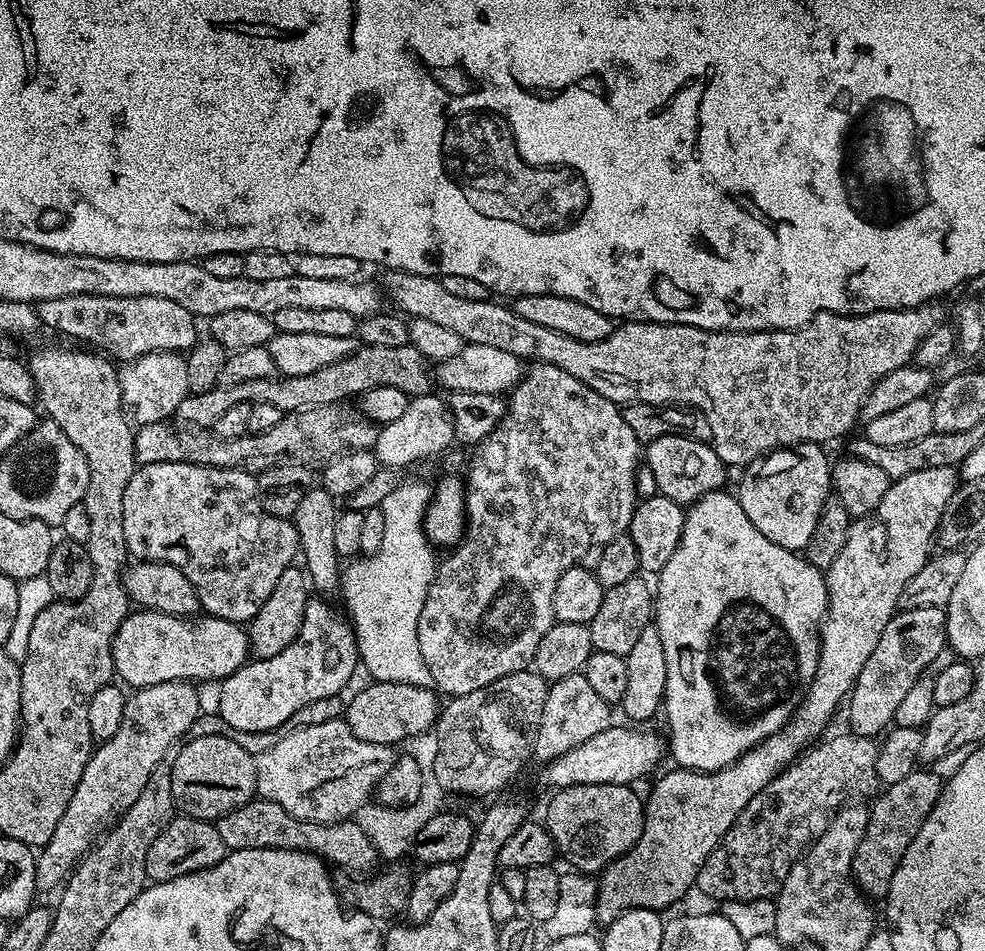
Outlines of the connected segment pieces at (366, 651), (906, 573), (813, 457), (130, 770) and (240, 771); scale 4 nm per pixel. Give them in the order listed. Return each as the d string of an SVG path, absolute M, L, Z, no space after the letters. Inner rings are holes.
M401 482L379 506L386 522L382 546L373 556L353 559L342 572L339 591L344 592L347 615L356 633L360 664L373 681L433 687L426 658L418 650L418 618L422 618L422 606L438 567L438 556L432 553L434 545L424 533L424 515L433 491L431 483Z
M956 468L918 470L918 474L906 474L906 478L891 481L886 490L886 498L878 502L871 516L862 516L849 523L846 546L842 546L838 558L834 558L834 562L826 570L828 615L826 623L820 629L818 670L796 708L796 713L788 719L786 726L782 726L782 730L770 734L770 738L766 738L761 744L755 744L730 766L717 772L693 772L691 768L677 767L676 772L666 773L653 786L652 793L646 796L644 829L638 842L627 854L609 864L599 877L596 889L597 925L607 926L614 922L614 918L618 918L618 914L631 908L665 910L671 904L678 903L688 891L693 891L706 858L710 858L712 851L720 845L720 839L730 830L730 826L734 826L738 814L742 814L750 798L761 792L779 772L783 772L797 756L824 734L822 732L828 719L839 704L841 707L847 701L858 674L862 674L866 658L874 654L874 646L878 646L878 638L882 638L886 622L890 622L890 618L900 608L900 595L902 590L906 590L906 582L910 582L910 578L914 578L914 574L918 574L918 570L922 570L922 566L929 560L936 531L940 528L940 519L957 487Z
M796 444L792 448L777 448L759 456L743 469L738 499L746 518L754 522L758 534L766 534L770 542L799 553L814 535L818 514L832 492L832 464L819 444Z
M191 681L162 682L137 689L125 699L117 733L93 751L53 837L37 855L37 891L57 891L91 849L92 836L137 800L166 752L187 735L190 726L201 715L200 696L195 688Z
M194 736L187 742L179 745L170 774L170 790L183 815L215 822L222 814L230 814L230 810L256 796L256 757L246 754L238 742L230 742L225 736Z

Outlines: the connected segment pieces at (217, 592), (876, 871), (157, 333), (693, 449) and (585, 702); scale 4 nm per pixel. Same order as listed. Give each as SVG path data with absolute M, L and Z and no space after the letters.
M182 462L139 465L126 485L126 498L122 498L122 530L126 530L126 546L136 560L160 560L182 570L207 615L239 625L262 610L270 590L278 586L284 571L293 567L292 559L297 559L300 550L295 523L266 514L256 497L256 476L237 468L207 468Z
M917 770L887 785L884 793L870 804L866 834L862 834L862 842L858 842L852 863L852 875L865 896L887 897L890 882L894 882L894 870L898 870L906 850L910 850L910 842L914 842L918 830L922 830L922 822L926 822L930 810L934 810L944 786L945 781L940 780L938 774Z
M74 294L66 298L50 298L49 300L39 301L39 303L35 305L35 309L40 323L45 329L53 328L54 331L61 332L64 336L69 336L69 338L72 339L69 341L72 342L80 342L76 340L82 340L86 343L83 345L91 346L93 349L107 354L116 362L137 360L139 356L147 352L178 352L184 354L187 353L189 348L193 348L194 345L196 345L198 339L198 333L196 333L196 324L198 324L197 317L193 316L191 312L188 312L186 306L178 306L178 302L170 302L170 298L158 298L157 296L147 296L146 298L114 298L113 296L99 296L98 294Z
M676 432L647 441L642 460L651 474L654 474L657 493L678 502L681 506L692 504L711 492L721 491L725 487L724 479L729 472L711 443L680 436Z
M583 672L551 681L546 694L546 706L542 706L542 722L532 747L533 757L537 761L547 762L565 756L574 750L574 746L582 746L582 742L594 738L594 734L602 734L602 730L613 727L612 712L613 705L602 702L602 697L592 689L590 682L586 682Z

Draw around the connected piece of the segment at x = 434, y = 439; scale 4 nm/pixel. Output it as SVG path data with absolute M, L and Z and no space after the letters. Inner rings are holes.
M429 394L427 396L411 397L398 419L383 425L376 433L376 459L383 467L404 470L419 460L428 460L439 452L447 450L454 444L454 422L448 409L447 399L443 395Z

